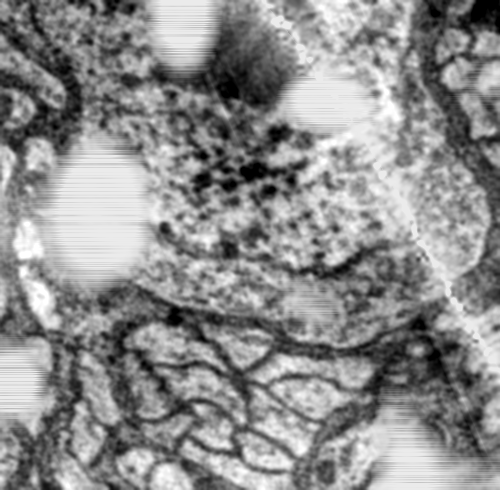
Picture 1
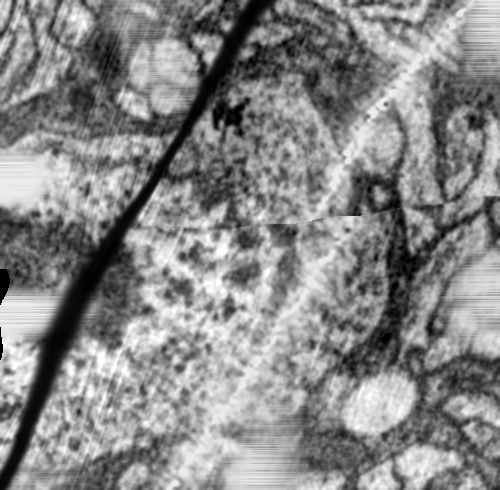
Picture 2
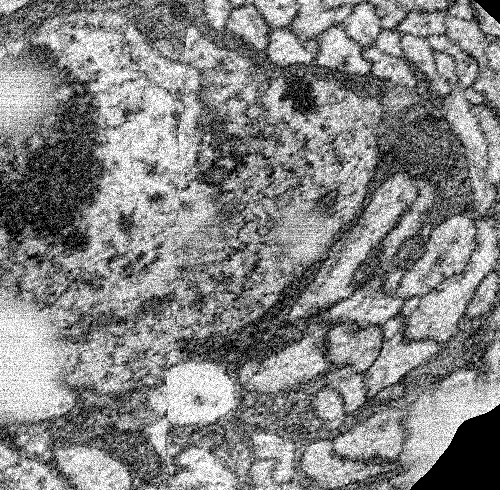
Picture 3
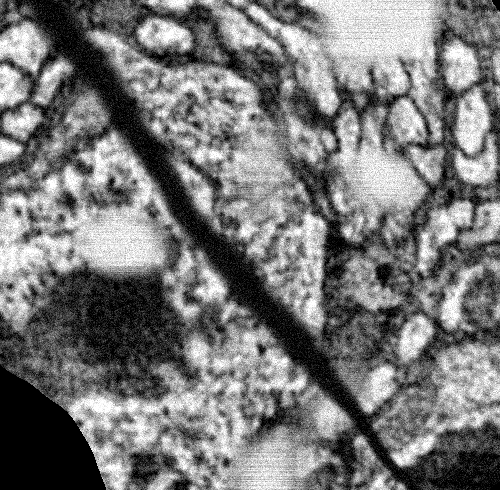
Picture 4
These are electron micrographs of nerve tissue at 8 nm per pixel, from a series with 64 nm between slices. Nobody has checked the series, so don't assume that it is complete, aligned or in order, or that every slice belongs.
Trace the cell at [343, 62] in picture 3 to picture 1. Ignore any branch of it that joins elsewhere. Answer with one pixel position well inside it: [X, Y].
[495, 153]

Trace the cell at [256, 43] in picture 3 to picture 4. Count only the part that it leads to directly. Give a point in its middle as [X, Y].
[22, 121]

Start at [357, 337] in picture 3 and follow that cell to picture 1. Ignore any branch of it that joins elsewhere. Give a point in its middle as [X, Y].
[198, 383]

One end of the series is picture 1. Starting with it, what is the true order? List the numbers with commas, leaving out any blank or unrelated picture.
1, 4, 2, 3

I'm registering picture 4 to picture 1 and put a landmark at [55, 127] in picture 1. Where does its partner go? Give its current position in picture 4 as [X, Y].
[299, 427]

